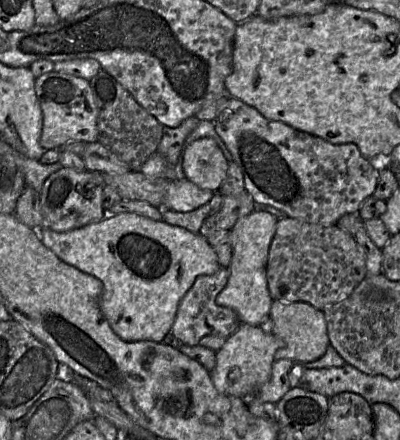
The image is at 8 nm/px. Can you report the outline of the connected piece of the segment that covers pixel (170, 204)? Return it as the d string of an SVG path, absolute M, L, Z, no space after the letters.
M172 180L167 187L164 202L158 209L176 212L190 212L210 202L214 192L203 190L188 181Z

